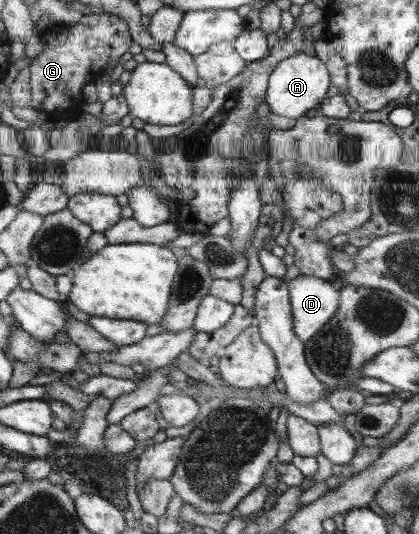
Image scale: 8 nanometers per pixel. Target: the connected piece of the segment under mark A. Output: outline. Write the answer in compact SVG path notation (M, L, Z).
M303 51L281 60L269 74L268 88L265 102L269 111L281 117L297 119L306 110L314 109L330 86L330 75L326 72L326 65L316 55L310 56Z

